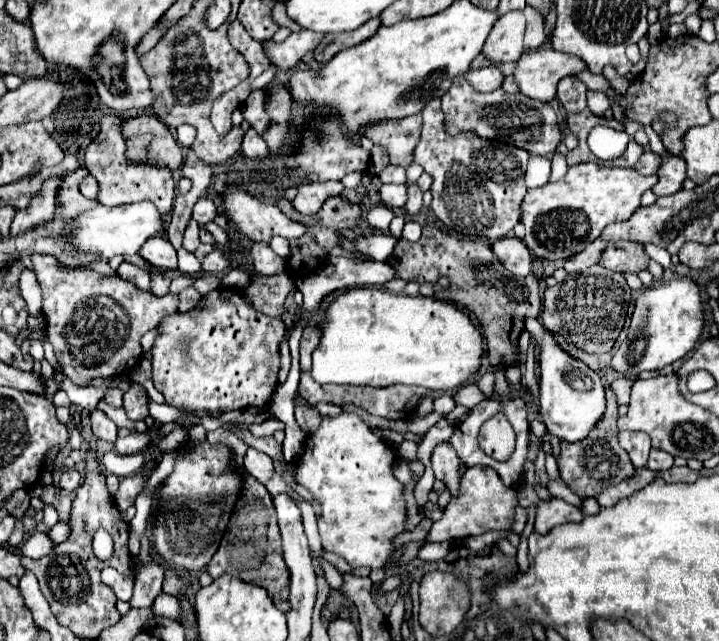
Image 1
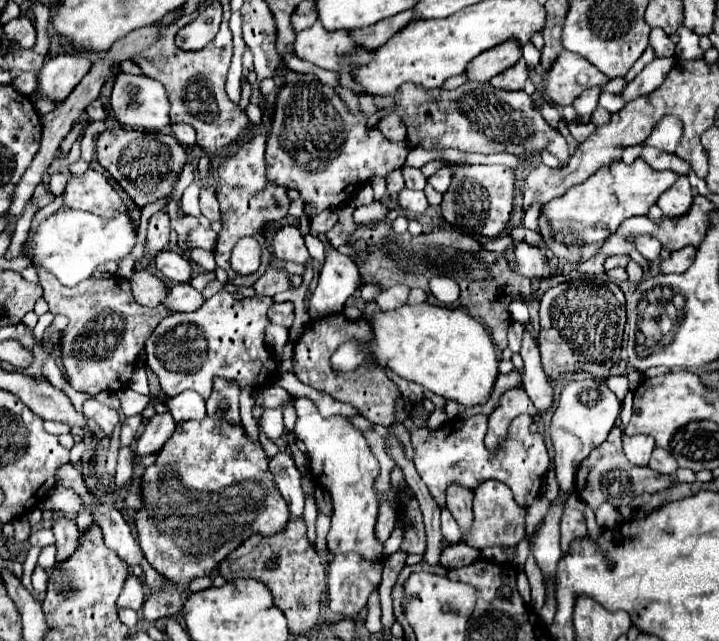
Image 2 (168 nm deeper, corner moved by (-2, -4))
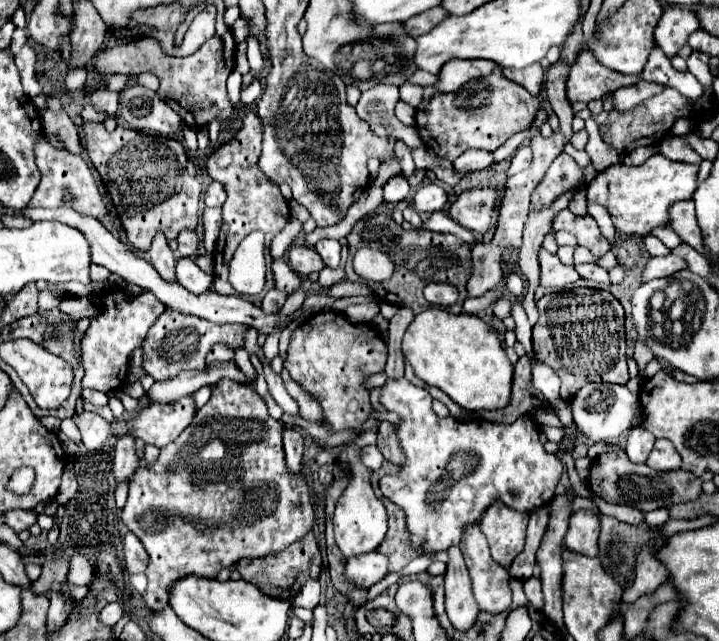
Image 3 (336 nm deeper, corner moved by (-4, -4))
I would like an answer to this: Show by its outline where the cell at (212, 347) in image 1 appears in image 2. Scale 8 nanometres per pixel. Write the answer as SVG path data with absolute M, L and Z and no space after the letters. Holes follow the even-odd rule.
M221 290L195 312L163 318L145 342L145 350L147 366L157 374L167 398L185 390L195 390L207 400L217 376L233 380L241 390L273 384L279 374L277 362L265 344L265 328L269 324L267 310L271 304L271 296L255 294L237 300L231 292Z

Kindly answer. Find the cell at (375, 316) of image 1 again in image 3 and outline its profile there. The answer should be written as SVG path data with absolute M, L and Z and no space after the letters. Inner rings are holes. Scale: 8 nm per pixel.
M439 308L423 310L405 332L403 354L423 382L441 388L465 410L499 410L511 400L513 366L497 332L475 314L451 314Z

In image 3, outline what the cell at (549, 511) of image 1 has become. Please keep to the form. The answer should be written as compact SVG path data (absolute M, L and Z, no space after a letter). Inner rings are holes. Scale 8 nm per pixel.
M577 510L569 518L569 530L565 534L565 546L583 556L597 556L599 538L599 516L589 510Z

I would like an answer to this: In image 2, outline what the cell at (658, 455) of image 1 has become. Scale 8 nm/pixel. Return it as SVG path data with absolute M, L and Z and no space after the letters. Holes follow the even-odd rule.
M655 448L653 450L653 456L649 460L649 468L659 472L659 474L667 474L667 476L673 476L675 470L677 470L677 462L673 460L671 454L667 454L663 448Z

